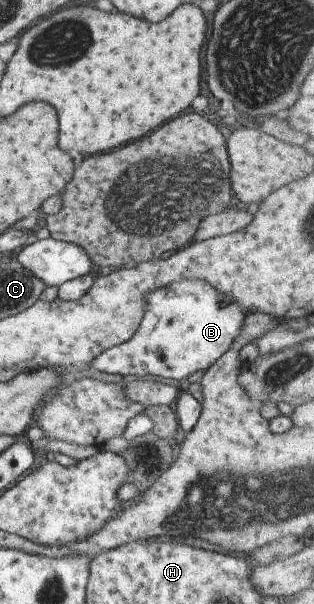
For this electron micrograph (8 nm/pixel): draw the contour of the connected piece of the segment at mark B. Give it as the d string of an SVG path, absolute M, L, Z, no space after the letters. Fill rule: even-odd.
M173 282L148 294L140 324L131 339L102 351L92 361L92 367L103 373L153 375L179 381L217 361L242 332L244 317L236 303L223 304L220 293L205 282Z

